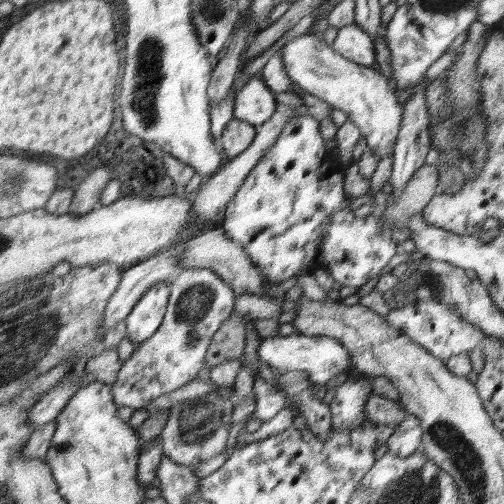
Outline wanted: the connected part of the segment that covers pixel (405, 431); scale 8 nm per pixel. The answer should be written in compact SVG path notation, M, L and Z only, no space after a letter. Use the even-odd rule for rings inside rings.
M408 414L402 422L397 424L389 439L385 442L388 451L398 456L408 456L414 451L421 449L423 430L420 421L414 415Z

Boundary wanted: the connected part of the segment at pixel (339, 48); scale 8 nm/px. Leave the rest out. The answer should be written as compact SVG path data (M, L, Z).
M354 23L339 29L332 48L348 60L371 67L374 64L374 43L369 33Z

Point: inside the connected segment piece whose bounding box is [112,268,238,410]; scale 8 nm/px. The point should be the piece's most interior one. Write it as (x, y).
(202, 301)

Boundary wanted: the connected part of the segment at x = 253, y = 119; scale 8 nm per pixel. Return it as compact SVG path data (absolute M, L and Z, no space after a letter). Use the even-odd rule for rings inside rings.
M259 76L245 79L236 98L236 119L263 127L276 113L276 98L268 84Z

